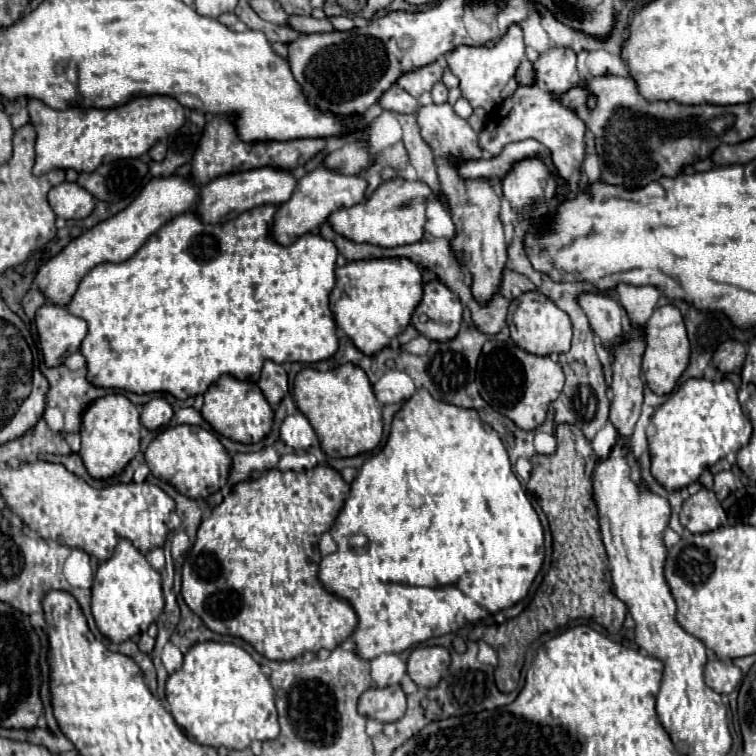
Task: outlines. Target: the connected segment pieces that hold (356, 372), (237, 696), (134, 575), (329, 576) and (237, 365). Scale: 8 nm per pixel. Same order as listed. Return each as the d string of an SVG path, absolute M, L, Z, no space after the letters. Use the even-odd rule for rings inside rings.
M345 363L329 371L303 369L293 381L293 399L297 409L311 419L327 457L355 457L373 451L383 435L381 403L373 395L373 387L361 367Z
M206 641L191 647L183 667L169 675L165 693L175 723L201 745L247 749L251 741L279 735L273 687L253 657L233 643Z
M119 539L115 553L109 561L101 563L93 581L91 609L99 631L111 643L123 643L147 631L147 627L163 611L161 575L147 563L145 555L139 553L129 539Z
M427 389L415 391L415 395L409 401L405 401L403 407L397 411L397 415L393 417L387 445L377 455L373 455L371 459L367 459L363 463L357 479L351 483L349 499L345 501L345 507L341 509L339 517L329 533L337 545L337 551L331 555L325 555L321 559L319 581L329 593L345 599L357 613L359 623L357 623L351 639L355 641L355 647L357 647L355 653L361 659L369 659L369 661L381 653L401 653L427 639L455 633L465 623L475 623L479 619L485 619L487 615L509 609L511 605L515 605L517 601L521 601L527 595L535 575L539 573L539 569L543 565L543 551L545 551L541 521L539 521L535 509L531 507L525 491L521 489L521 483L517 481L515 473L511 471L511 463L509 463L507 451L505 451L499 435L487 423L481 421L477 411L461 409L461 407L455 407L455 405L449 405L443 401L435 401ZM357 533L367 537L365 553L351 553L349 537L357 535Z
M261 205L251 211L241 213L239 217L235 217L231 221L217 223L217 225L203 225L199 221L199 217L193 211L189 211L189 213L175 217L167 225L163 225L155 235L151 235L151 239L147 239L147 243L143 243L143 247L131 259L127 259L123 263L101 263L101 265L93 267L81 279L77 293L73 295L71 303L67 305L67 311L75 317L85 319L87 327L89 327L87 337L81 341L81 347L79 347L79 351L83 353L85 363L87 363L87 379L91 379L91 383L95 383L95 387L125 389L125 391L131 391L137 395L169 393L177 399L187 399L187 397L205 393L207 387L211 383L215 383L215 379L219 379L221 375L235 375L235 379L251 379L251 383L255 383L259 379L261 367L267 359L271 359L275 363L293 363L293 361L315 363L315 361L329 359L339 347L339 341L335 335L335 331L337 331L335 319L329 309L329 293L335 287L335 259L339 253L331 241L313 233L301 236L290 246L275 243L271 237L271 223L273 223L275 211L277 211L275 205Z

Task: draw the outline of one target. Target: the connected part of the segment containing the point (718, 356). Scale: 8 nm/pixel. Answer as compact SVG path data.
M725 341L715 351L713 365L721 373L733 373L735 369L741 369L743 359L745 359L745 347L739 341Z

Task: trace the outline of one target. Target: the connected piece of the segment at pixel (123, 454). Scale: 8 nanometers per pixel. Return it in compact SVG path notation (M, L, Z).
M105 395L91 403L81 423L81 459L93 479L109 479L119 475L127 463L139 453L139 411L125 395Z

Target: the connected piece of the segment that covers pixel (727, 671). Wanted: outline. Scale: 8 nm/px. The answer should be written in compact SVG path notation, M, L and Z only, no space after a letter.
M711 661L705 667L705 683L719 695L729 695L741 683L741 669L729 661Z

